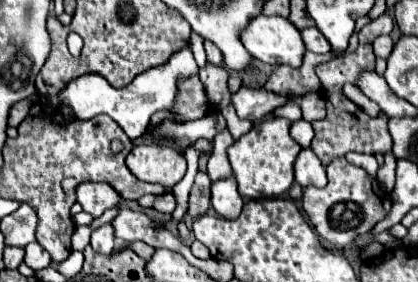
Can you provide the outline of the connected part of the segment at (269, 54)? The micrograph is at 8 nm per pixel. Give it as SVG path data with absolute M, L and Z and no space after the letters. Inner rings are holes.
M255 16L241 32L241 40L249 54L267 64L301 66L307 52L301 32L281 16Z

